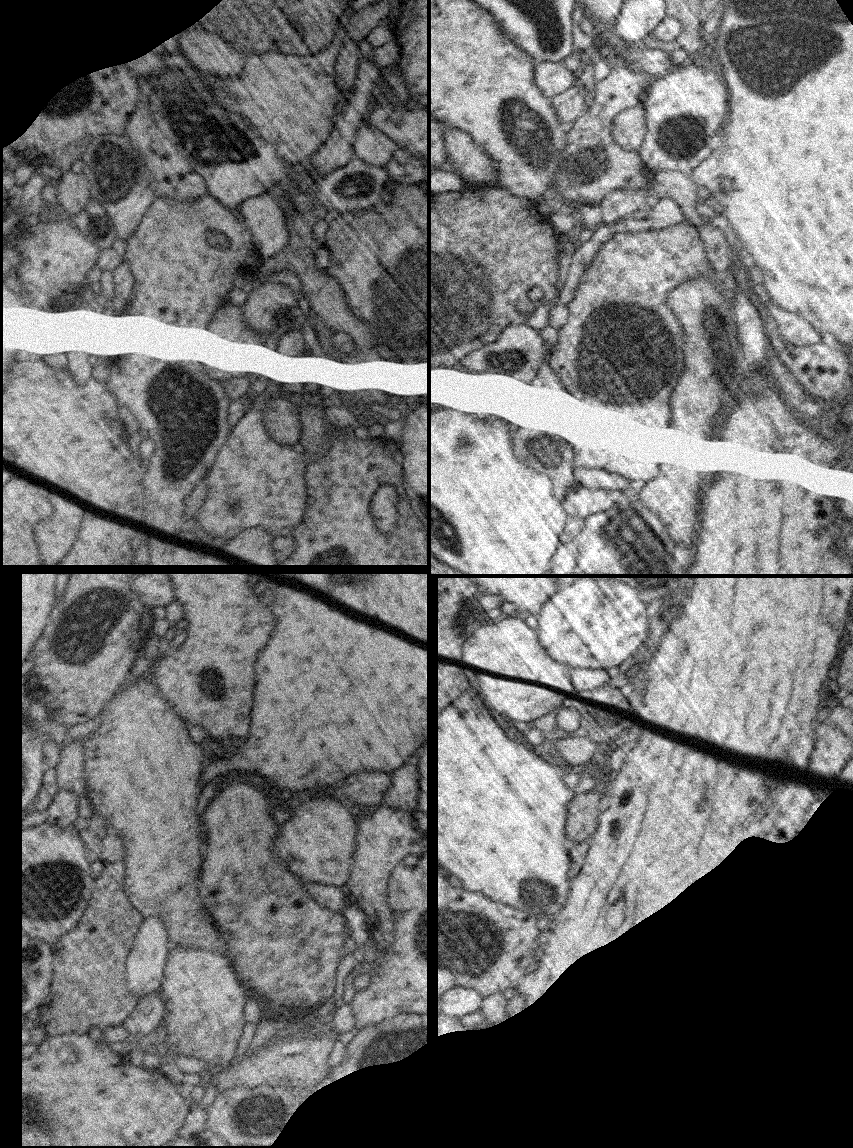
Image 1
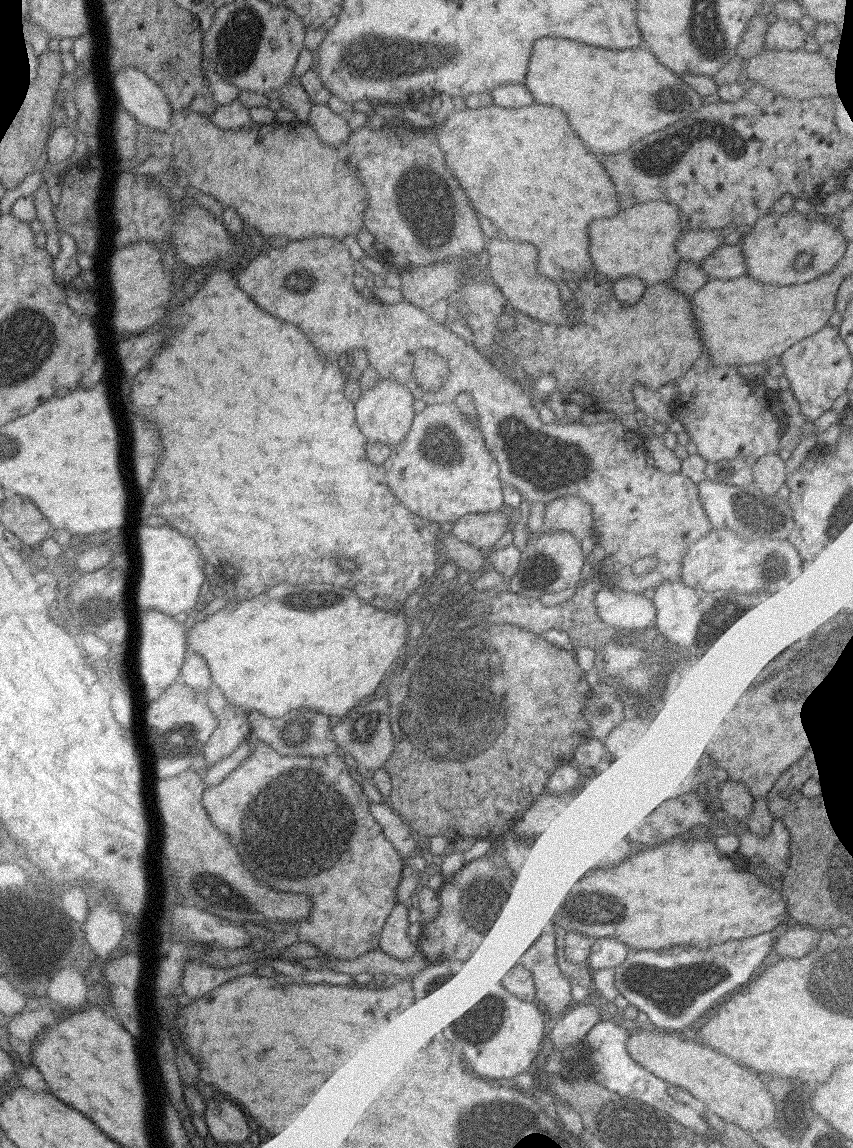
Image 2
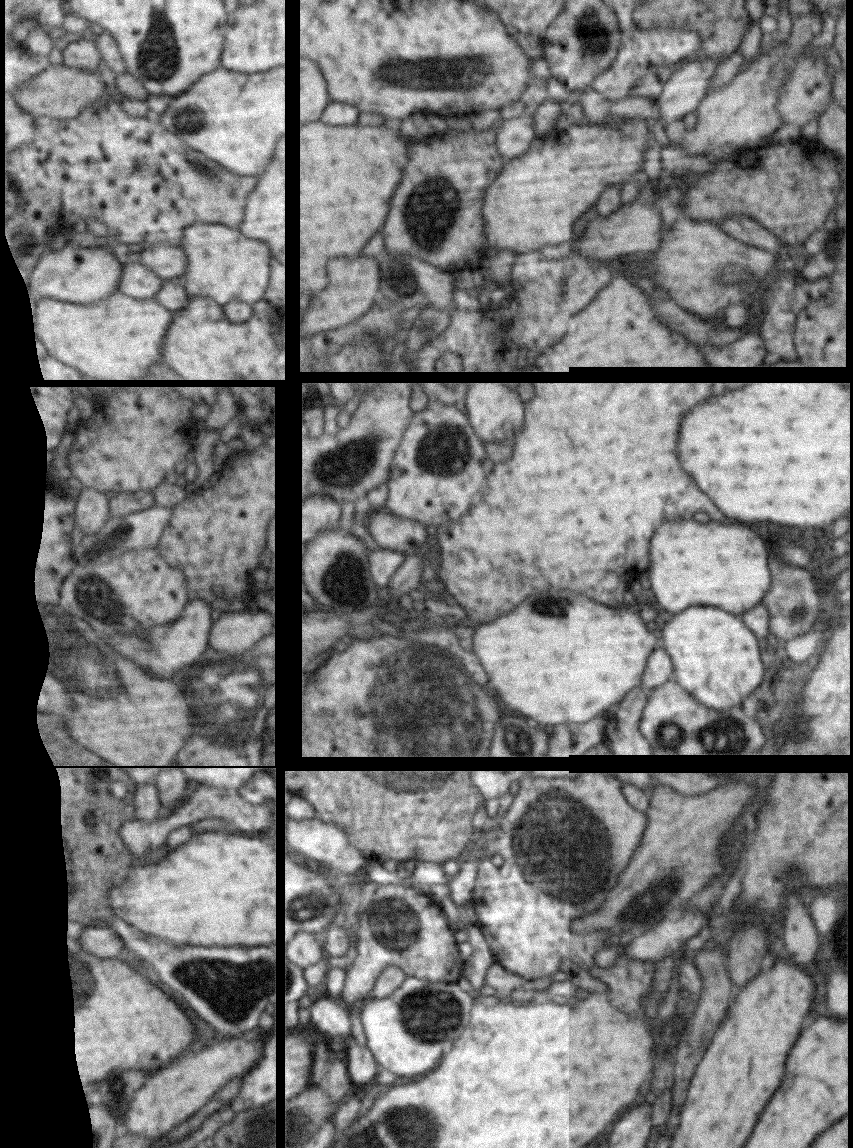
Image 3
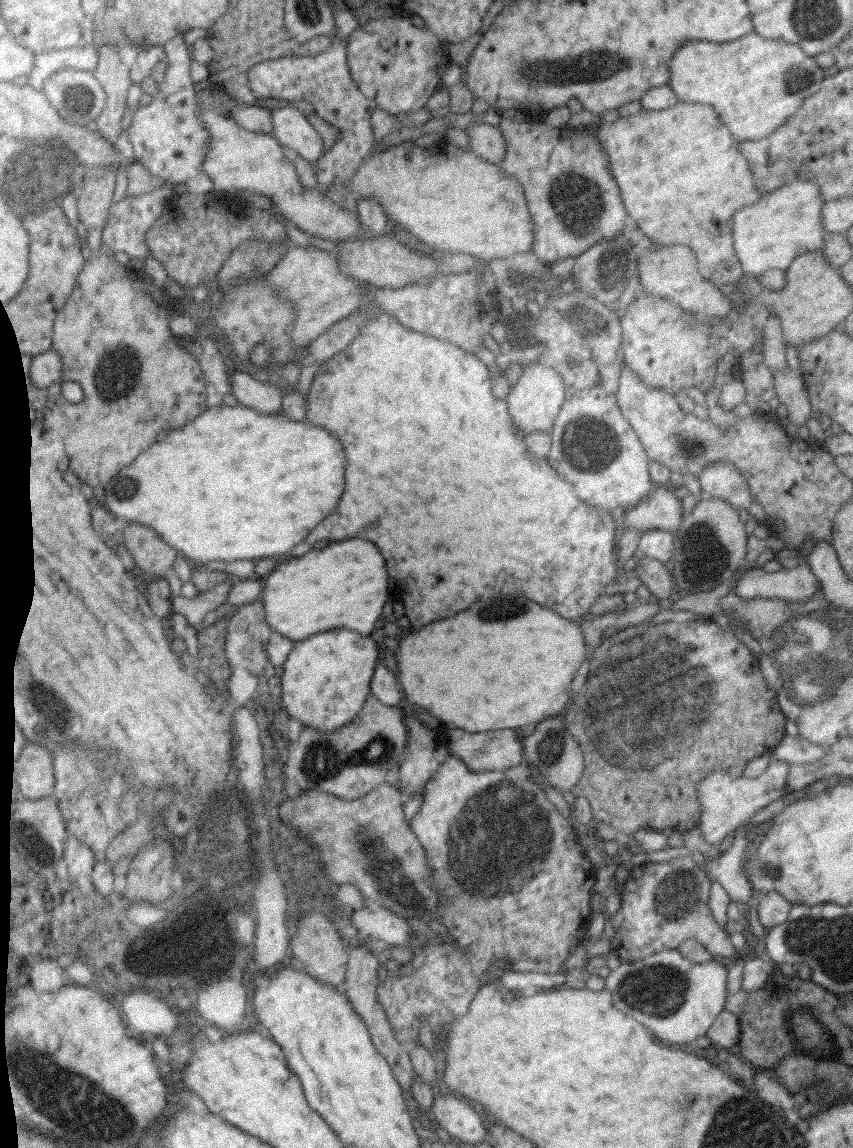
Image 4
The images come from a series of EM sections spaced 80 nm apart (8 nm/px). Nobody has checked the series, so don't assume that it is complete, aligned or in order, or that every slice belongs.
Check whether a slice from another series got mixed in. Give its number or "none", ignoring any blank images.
none

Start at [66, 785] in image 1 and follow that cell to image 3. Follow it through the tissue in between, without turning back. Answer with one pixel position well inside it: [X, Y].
[516, 135]

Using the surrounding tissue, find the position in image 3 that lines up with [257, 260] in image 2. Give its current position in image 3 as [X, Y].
[587, 255]

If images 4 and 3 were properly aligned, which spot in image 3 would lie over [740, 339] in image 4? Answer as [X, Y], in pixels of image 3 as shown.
[268, 371]

